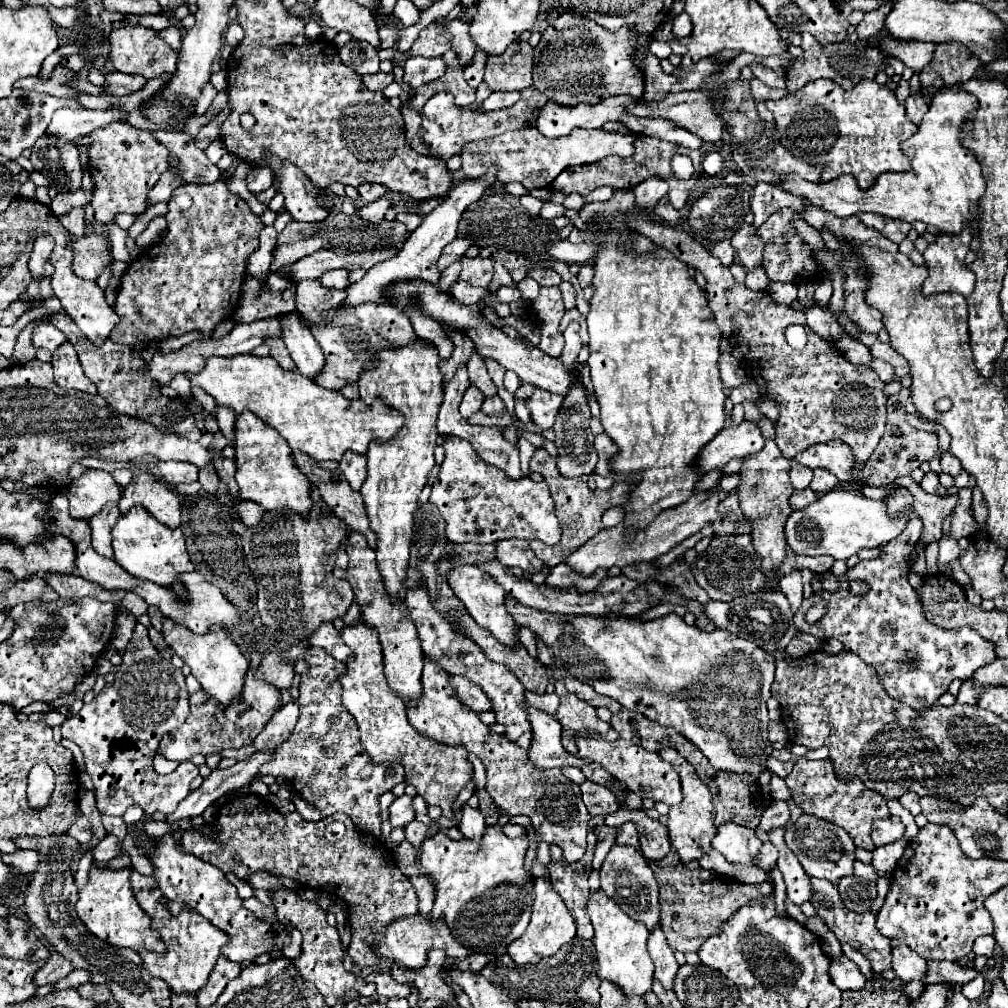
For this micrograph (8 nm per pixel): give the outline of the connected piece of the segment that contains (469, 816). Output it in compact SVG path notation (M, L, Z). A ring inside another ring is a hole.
M467 803L461 807L463 809L463 817L461 821L457 823L457 829L471 841L481 841L483 833L485 833L485 819L483 819L483 813L479 809L473 809L469 807Z

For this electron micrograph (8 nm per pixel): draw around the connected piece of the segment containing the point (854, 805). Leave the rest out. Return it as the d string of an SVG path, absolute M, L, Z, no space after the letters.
M805 757L797 759L797 763L795 763L793 771L787 775L785 783L791 789L793 799L805 813L843 827L857 847L861 847L865 851L875 849L875 845L871 841L873 819L889 819L889 809L885 805L883 795L867 789L859 779L841 781L833 773L833 765L829 763L829 759L825 759L825 761L809 761Z

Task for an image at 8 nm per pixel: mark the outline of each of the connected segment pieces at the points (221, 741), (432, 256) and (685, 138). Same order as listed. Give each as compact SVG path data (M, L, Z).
M255 649L251 651L249 657L245 687L241 695L229 705L219 705L213 697L205 695L203 689L191 693L191 713L187 721L179 729L167 733L159 743L159 751L163 753L163 757L171 761L187 761L197 753L209 755L209 753L219 753L227 747L239 749L251 745L253 739L263 731L267 721L281 709L281 693L275 687L269 687L269 683L255 679L255 671L259 663L261 663L261 655L259 649Z
M491 167L485 175L481 175L481 177L477 177L477 179L467 179L467 181L463 181L461 185L455 185L455 187L449 191L449 197L447 197L439 207L435 207L435 209L421 221L421 225L411 233L411 237L405 241L405 247L397 253L397 257L373 265L373 267L365 273L365 277L363 277L359 283L347 287L347 299L345 299L345 303L343 303L343 309L345 309L345 307L355 307L355 305L359 305L359 303L369 303L369 301L371 301L371 303L387 303L387 305L391 305L391 301L389 301L383 293L385 293L385 289L389 289L395 281L423 279L423 281L429 281L429 283L435 285L437 279L441 277L441 275L439 275L439 269L437 269L437 259L439 259L443 247L445 247L447 243L451 243L451 241L457 237L457 225L459 225L459 221L461 221L463 211L465 211L471 203L475 203L477 199L481 199L483 193L485 193L495 181L497 181L497 171L495 171L495 167Z
M625 115L625 119L617 119L617 123L625 125L629 131L641 131L645 135L653 135L663 141L673 141L683 147L699 149L703 143L697 135L689 133L687 129L675 127L675 123L669 123L669 119L641 119L641 117Z

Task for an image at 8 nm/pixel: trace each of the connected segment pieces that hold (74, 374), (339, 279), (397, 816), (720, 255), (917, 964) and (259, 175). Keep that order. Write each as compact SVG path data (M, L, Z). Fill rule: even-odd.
M63 343L61 347L57 347L57 351L53 351L51 363L53 363L53 369L55 369L55 383L59 387L77 389L77 391L91 393L91 395L97 393L93 383L85 377L83 367L81 367L77 353L75 353L71 343Z
M333 269L333 271L325 273L319 281L321 281L321 285L333 287L333 289L345 289L345 285L347 285L347 275L349 275L349 271L343 271L343 269Z
M401 795L391 803L389 821L393 827L405 827L407 823L411 823L415 819L415 809L413 809L411 801L413 801L413 797Z
M725 239L725 241L717 243L717 245L713 245L711 255L717 257L723 263L723 267L729 267L733 263L733 259L735 259L735 249L731 247L731 241Z
M891 939L891 947L893 947L891 967L893 967L895 975L901 981L913 981L913 979L923 981L925 979L925 967L927 967L925 959L921 959L921 955L917 955L905 943L897 943L897 939Z
M253 167L247 173L245 181L247 181L247 189L253 195L259 195L259 193L267 191L273 185L273 171L269 167Z

